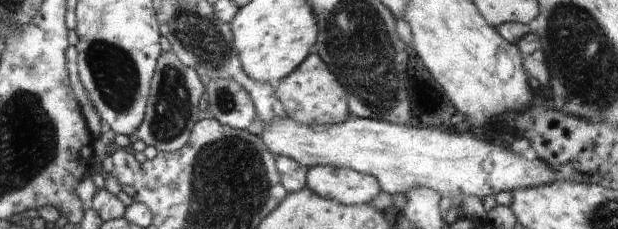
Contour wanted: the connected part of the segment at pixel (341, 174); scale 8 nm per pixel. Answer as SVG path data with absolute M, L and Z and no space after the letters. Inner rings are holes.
M318 165L307 169L307 187L320 197L345 205L370 204L381 192L378 181L349 168Z

